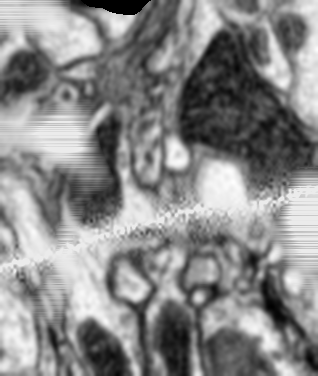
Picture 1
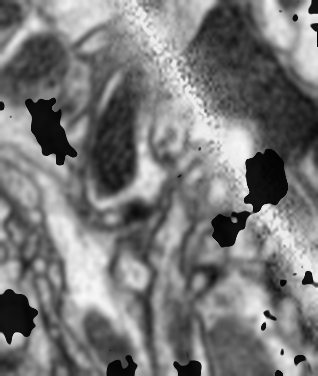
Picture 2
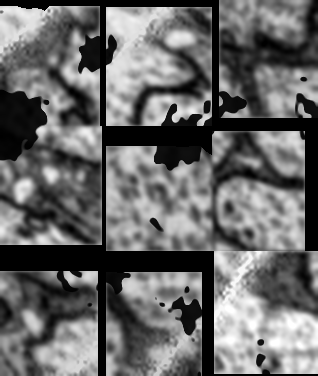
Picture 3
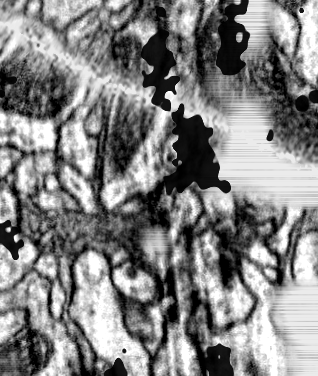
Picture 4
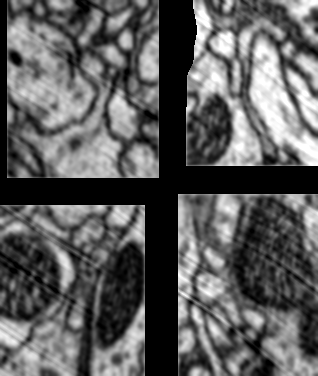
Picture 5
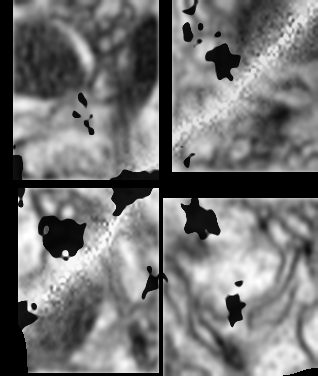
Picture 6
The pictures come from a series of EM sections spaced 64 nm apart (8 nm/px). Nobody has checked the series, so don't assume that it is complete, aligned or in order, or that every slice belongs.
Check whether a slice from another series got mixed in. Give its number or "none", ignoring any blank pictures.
3

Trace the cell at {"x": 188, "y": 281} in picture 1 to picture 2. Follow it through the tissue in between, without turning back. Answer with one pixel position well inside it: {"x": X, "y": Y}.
{"x": 212, "y": 255}

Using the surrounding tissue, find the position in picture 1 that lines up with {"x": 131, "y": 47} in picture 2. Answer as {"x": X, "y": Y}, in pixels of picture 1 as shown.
{"x": 120, "y": 81}

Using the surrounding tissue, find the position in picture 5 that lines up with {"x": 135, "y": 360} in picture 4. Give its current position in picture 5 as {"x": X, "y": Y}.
{"x": 312, "y": 150}

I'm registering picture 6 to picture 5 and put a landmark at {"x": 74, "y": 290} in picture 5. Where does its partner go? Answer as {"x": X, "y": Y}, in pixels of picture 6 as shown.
{"x": 93, "y": 69}

